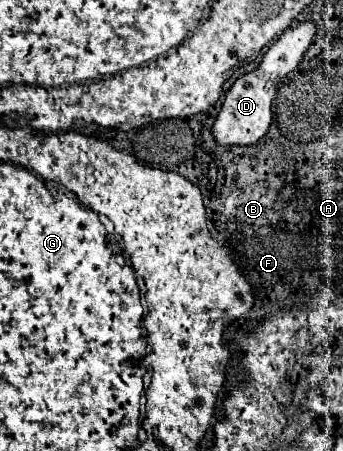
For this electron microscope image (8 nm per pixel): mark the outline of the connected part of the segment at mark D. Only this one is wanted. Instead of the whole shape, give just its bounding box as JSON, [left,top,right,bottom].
[212,21,316,145]

